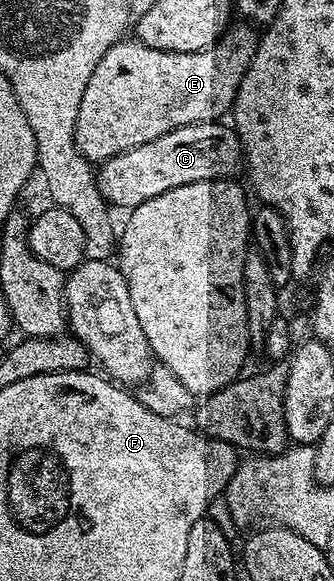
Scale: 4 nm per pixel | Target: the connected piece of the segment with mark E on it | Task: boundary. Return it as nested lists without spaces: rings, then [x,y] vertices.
[[[231,24],[215,45],[187,53],[160,51],[137,39],[116,42],[104,55],[104,59],[96,63],[96,71],[92,71],[88,87],[84,87],[84,99],[80,99],[80,115],[76,115],[74,138],[82,156],[91,163],[101,163],[132,147],[152,143],[152,139],[176,127],[225,118],[225,113],[227,116],[234,108],[238,88],[252,63],[252,55],[256,55],[260,36],[259,30],[253,24],[241,24]]]

